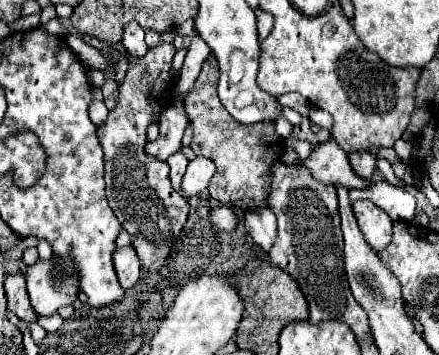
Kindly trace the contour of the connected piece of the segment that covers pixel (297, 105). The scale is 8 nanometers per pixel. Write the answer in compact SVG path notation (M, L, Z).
M298 92L282 94L282 96L278 96L278 102L280 102L282 106L288 106L288 108L292 108L292 110L300 112L302 116L308 116L308 112L310 112L310 106L306 106L304 98L302 98Z

